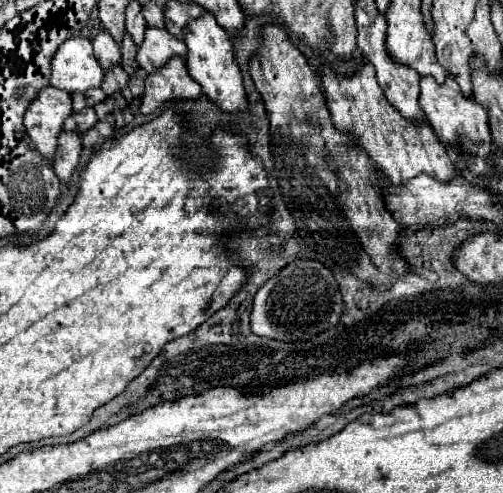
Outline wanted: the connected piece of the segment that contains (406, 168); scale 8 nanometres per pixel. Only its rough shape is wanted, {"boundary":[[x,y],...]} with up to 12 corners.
{"boundary":[[369,63],[325,69],[335,129],[391,181],[459,179],[427,123],[403,119]]}

